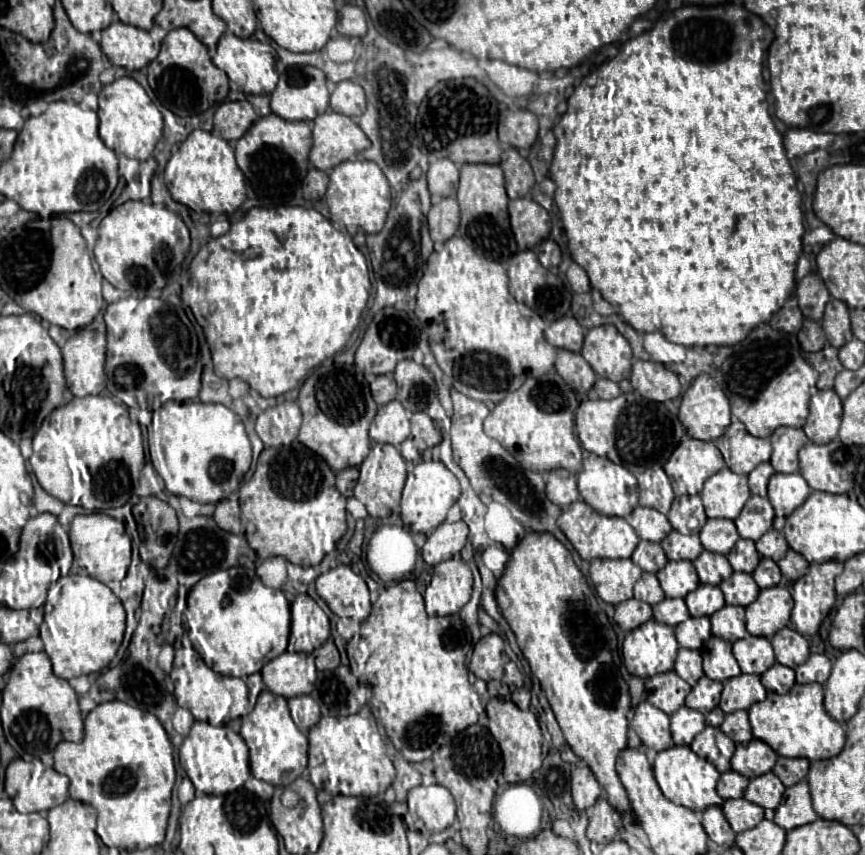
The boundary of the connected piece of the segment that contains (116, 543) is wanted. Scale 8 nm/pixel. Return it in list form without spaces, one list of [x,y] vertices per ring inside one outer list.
[[[85,514],[75,516],[69,530],[71,548],[75,560],[87,574],[103,584],[111,580],[123,580],[131,562],[131,538],[125,532],[125,526],[107,514]]]

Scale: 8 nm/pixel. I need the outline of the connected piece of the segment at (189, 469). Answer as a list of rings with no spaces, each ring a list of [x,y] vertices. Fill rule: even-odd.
[[[167,402],[161,406],[161,434],[163,434],[163,448],[151,448],[151,462],[157,474],[165,480],[167,492],[185,496],[199,504],[215,504],[223,500],[229,492],[237,490],[245,472],[251,466],[251,444],[245,434],[245,426],[241,418],[231,412],[223,404],[203,404],[203,402]]]

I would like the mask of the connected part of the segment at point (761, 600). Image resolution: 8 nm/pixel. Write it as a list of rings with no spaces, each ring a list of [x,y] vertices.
[[[771,586],[759,592],[757,600],[747,610],[747,630],[753,636],[771,638],[777,630],[789,624],[793,598],[787,588]]]

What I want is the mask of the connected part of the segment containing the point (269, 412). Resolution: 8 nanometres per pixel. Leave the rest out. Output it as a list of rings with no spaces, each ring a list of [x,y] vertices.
[[[285,400],[261,412],[255,430],[265,446],[287,446],[297,438],[299,426],[301,426],[301,410],[297,402]]]

